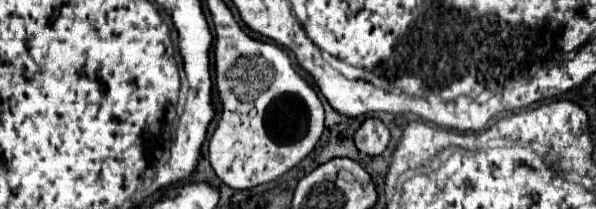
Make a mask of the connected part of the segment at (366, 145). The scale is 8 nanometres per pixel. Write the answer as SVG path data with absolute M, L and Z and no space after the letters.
M366 119L354 135L356 147L366 155L380 155L390 143L390 131L380 119Z

